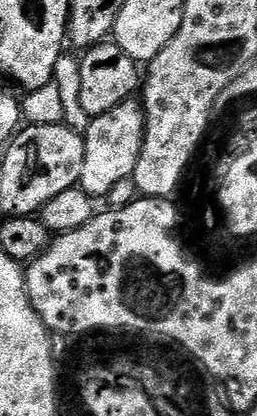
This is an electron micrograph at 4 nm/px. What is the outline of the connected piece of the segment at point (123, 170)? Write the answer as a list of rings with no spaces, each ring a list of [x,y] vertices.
[[[130,98],[124,104],[115,106],[115,110],[107,110],[107,114],[92,117],[84,137],[85,157],[79,187],[89,196],[100,198],[100,196],[107,195],[116,184],[121,184],[124,180],[126,183],[133,175],[133,168],[137,165],[137,155],[141,152],[145,137],[145,114],[140,103],[136,99]]]

